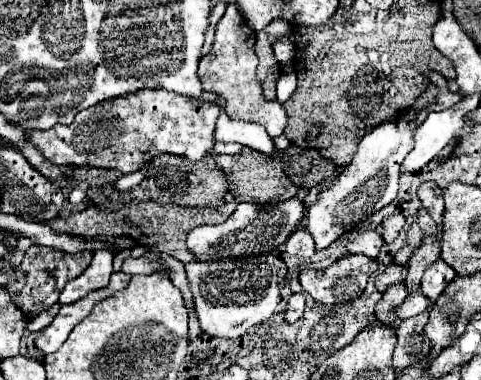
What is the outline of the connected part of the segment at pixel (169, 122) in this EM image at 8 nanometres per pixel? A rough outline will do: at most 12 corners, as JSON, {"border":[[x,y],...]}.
{"border":[[141,88],[25,142],[57,166],[129,174],[201,160],[221,106]]}

